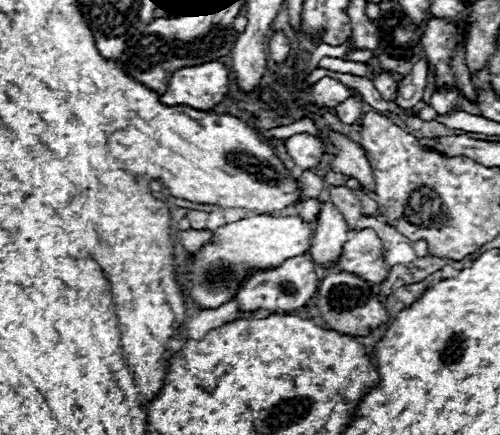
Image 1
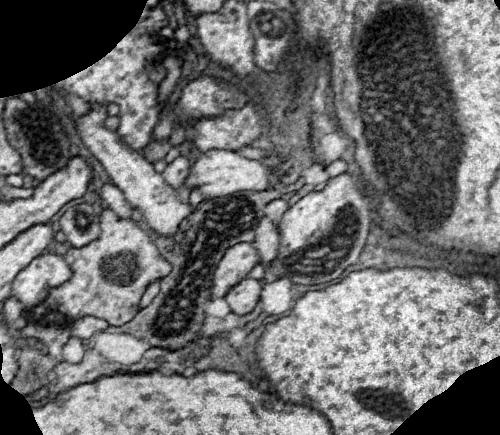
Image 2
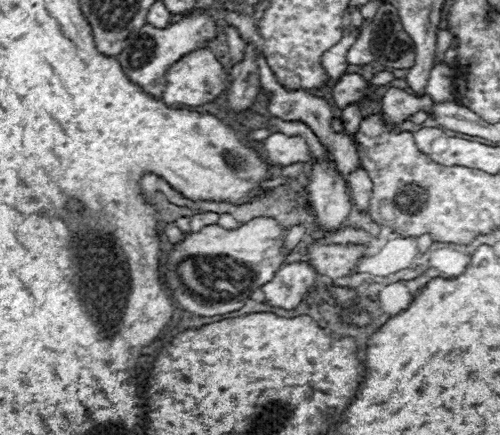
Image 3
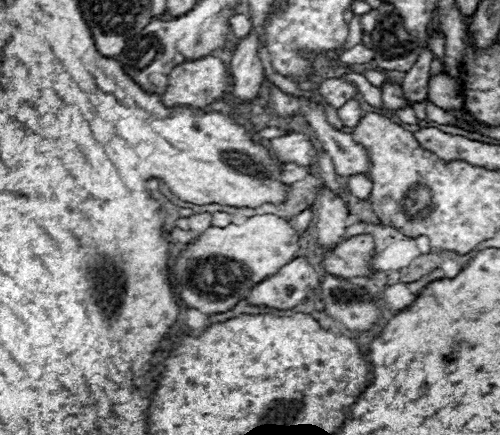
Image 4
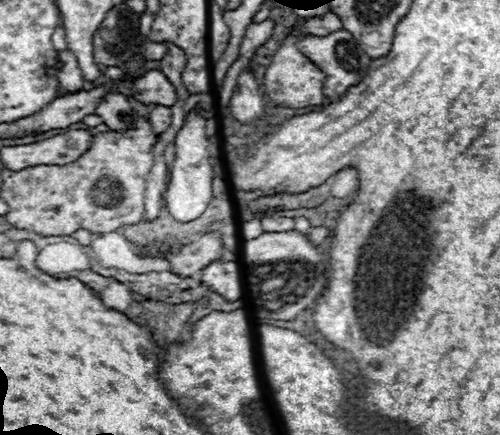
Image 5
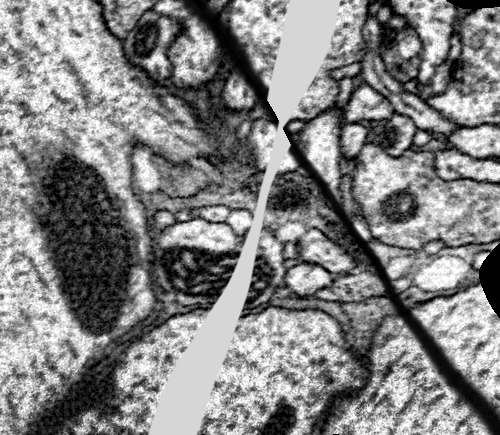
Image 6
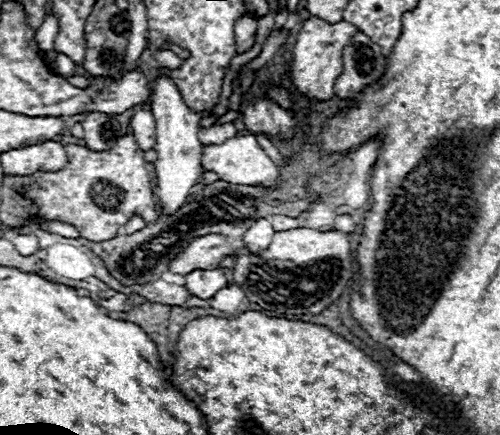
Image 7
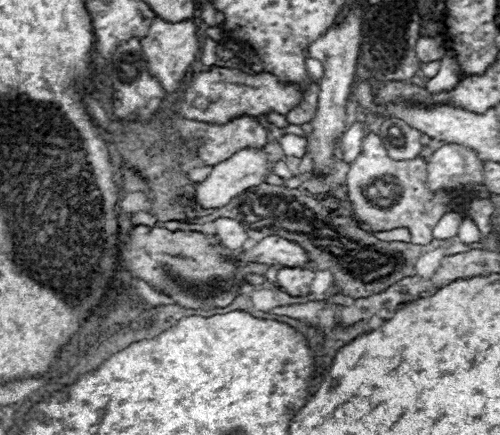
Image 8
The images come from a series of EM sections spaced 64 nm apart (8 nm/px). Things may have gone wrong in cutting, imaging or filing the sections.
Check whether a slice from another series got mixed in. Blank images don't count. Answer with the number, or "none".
none

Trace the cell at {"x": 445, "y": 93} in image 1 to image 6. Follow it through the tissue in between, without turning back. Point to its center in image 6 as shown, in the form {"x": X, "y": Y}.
{"x": 443, "y": 75}

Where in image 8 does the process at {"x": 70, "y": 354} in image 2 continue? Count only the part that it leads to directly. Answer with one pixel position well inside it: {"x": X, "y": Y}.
{"x": 469, "y": 233}

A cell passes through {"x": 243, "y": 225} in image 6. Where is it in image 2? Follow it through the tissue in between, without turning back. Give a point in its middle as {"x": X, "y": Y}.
{"x": 267, "y": 241}

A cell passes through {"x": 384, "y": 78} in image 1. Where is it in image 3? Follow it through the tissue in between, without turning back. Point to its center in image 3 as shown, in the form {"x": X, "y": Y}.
{"x": 398, "y": 106}

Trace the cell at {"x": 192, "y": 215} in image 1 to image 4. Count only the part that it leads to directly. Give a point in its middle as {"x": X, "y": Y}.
{"x": 200, "y": 222}

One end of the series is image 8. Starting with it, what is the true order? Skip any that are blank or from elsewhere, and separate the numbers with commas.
8, 2, 7, 6, 5, 3, 4, 1

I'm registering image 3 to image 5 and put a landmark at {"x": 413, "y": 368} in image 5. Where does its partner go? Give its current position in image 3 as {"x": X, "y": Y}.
{"x": 74, "y": 365}

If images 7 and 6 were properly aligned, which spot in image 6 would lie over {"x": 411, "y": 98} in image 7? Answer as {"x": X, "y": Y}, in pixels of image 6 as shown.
{"x": 92, "y": 86}

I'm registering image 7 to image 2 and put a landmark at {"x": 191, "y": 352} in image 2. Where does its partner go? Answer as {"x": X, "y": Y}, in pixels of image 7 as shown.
{"x": 130, "y": 303}

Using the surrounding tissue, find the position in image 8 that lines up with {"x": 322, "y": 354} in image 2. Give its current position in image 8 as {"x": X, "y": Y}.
{"x": 258, "y": 372}

